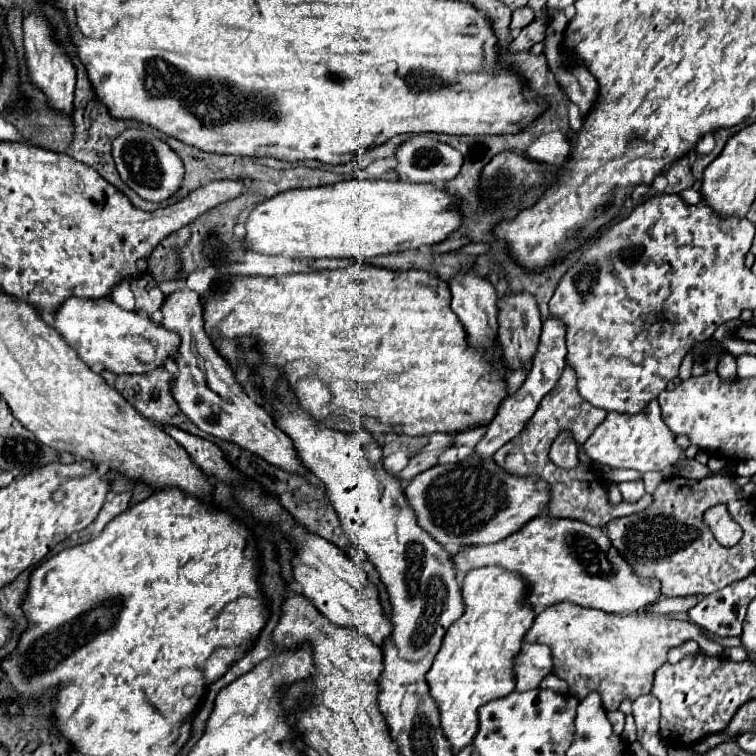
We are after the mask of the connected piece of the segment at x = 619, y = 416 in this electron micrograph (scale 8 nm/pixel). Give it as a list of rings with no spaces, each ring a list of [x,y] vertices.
[[[651,401],[641,413],[607,413],[603,423],[591,433],[583,445],[585,455],[595,465],[609,465],[613,469],[637,469],[639,473],[647,471],[665,471],[679,461],[681,447],[675,443],[675,435],[667,429],[661,419],[661,409],[657,401]]]

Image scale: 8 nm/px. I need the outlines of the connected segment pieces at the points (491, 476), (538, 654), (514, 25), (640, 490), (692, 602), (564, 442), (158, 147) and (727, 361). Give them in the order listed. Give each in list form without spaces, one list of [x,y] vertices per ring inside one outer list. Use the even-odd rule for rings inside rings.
[[[477,455],[453,465],[435,465],[419,473],[409,481],[403,493],[409,507],[415,511],[419,525],[441,545],[497,543],[541,515],[549,501],[545,481],[509,475],[499,469],[493,459],[481,459]],[[433,515],[443,519],[431,521]]]
[[[523,643],[513,659],[515,691],[529,691],[539,687],[541,679],[553,671],[553,653],[541,643]]]
[[[523,7],[523,9],[517,9],[515,13],[513,13],[513,21],[511,21],[511,31],[515,33],[515,31],[521,31],[523,27],[527,27],[531,21],[533,21],[533,9],[529,9],[529,7]]]
[[[627,481],[627,483],[619,483],[619,491],[623,495],[623,501],[627,503],[635,503],[645,495],[645,487],[643,481]]]
[[[661,597],[657,599],[653,605],[647,607],[647,611],[665,615],[665,613],[687,613],[687,609],[695,607],[699,603],[699,597],[681,597],[681,599],[669,599],[669,597]]]
[[[567,431],[560,433],[551,446],[549,459],[557,467],[577,469],[577,465],[581,465],[581,459],[579,459],[579,445],[573,439],[573,435],[569,435]]]
[[[137,129],[123,131],[113,141],[113,157],[121,179],[147,201],[163,201],[171,197],[181,185],[183,179],[181,159],[173,149],[169,149],[167,143],[163,143],[159,137],[155,137],[149,131],[137,131]]]
[[[723,353],[719,359],[717,373],[723,379],[735,378],[737,376],[736,359],[728,353]]]

